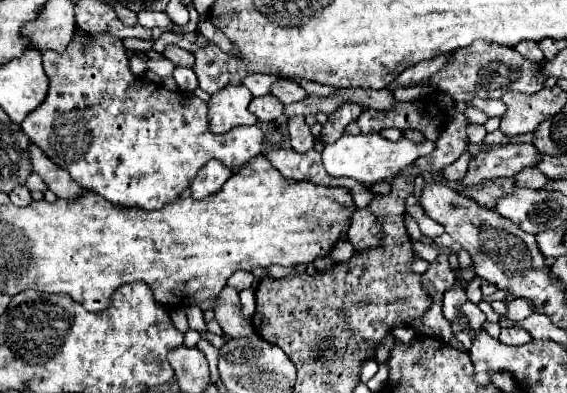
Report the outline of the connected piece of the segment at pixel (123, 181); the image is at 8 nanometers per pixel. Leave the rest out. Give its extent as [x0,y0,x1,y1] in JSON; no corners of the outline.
[21,34,263,210]

